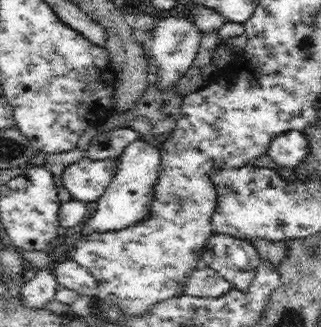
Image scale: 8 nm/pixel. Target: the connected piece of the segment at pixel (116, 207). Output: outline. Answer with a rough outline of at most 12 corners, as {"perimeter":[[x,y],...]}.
{"perimeter":[[137,142],[82,235],[138,225],[152,211],[160,147]]}

